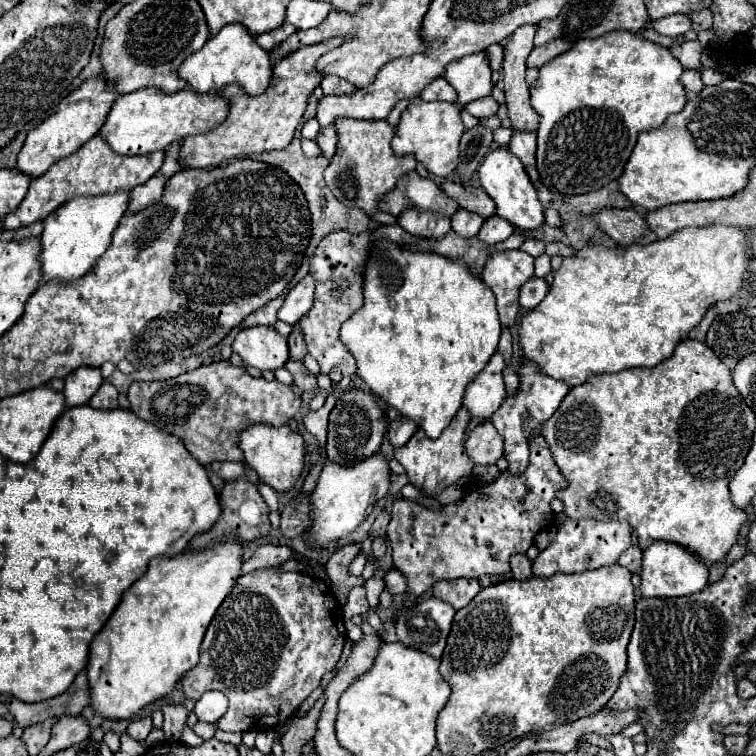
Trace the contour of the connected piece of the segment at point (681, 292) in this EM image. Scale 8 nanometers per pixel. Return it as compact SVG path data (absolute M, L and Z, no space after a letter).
M704 226L704 228L684 228L664 240L656 240L652 244L630 244L628 248L626 246L616 246L616 248L606 248L606 246L586 246L582 250L578 250L574 256L566 256L562 266L554 272L554 282L546 294L546 298L532 310L528 312L524 318L522 318L522 324L520 324L520 346L522 346L522 352L528 360L534 360L540 370L556 380L564 380L568 382L570 386L578 386L578 384L584 384L588 380L590 374L614 374L614 372L620 372L620 370L628 370L628 368L654 368L656 364L664 362L668 356L672 356L676 344L680 340L684 340L688 336L688 332L692 328L696 328L702 320L702 316L706 314L706 310L710 306L714 306L716 302L722 302L722 300L728 300L732 298L740 288L742 288L742 276L748 272L748 264L750 260L754 258L750 252L748 252L748 244L744 244L744 236L748 236L750 230L746 228L730 228L730 226Z

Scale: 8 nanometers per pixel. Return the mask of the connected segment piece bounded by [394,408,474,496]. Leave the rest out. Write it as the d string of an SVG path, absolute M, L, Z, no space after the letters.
M460 408L460 412L450 422L450 426L440 434L440 438L432 440L422 430L418 430L406 446L394 450L394 458L406 468L406 474L408 474L408 480L412 486L416 486L418 490L422 490L430 496L438 496L448 486L458 482L458 478L470 474L474 464L464 452L464 430L466 430L468 422L470 422L468 412L464 408Z

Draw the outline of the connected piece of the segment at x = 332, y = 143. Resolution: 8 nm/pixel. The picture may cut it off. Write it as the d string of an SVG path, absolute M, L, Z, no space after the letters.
M330 124L330 126L322 128L320 134L316 136L316 142L318 142L322 154L324 154L326 158L332 158L332 156L336 154L336 144L338 144L338 138L336 138L336 126Z

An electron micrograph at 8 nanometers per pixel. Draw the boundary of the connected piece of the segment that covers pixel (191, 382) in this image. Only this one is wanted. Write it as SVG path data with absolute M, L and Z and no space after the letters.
M228 360L212 362L162 382L132 382L128 400L130 410L136 416L182 438L202 466L210 466L216 460L240 462L244 458L244 452L238 446L240 434L248 426L266 424L282 428L298 414L302 404L300 396L278 380L268 382L264 378L254 378Z

